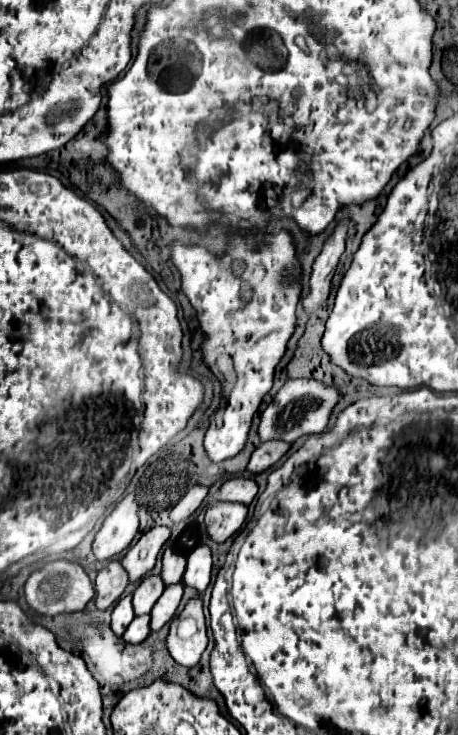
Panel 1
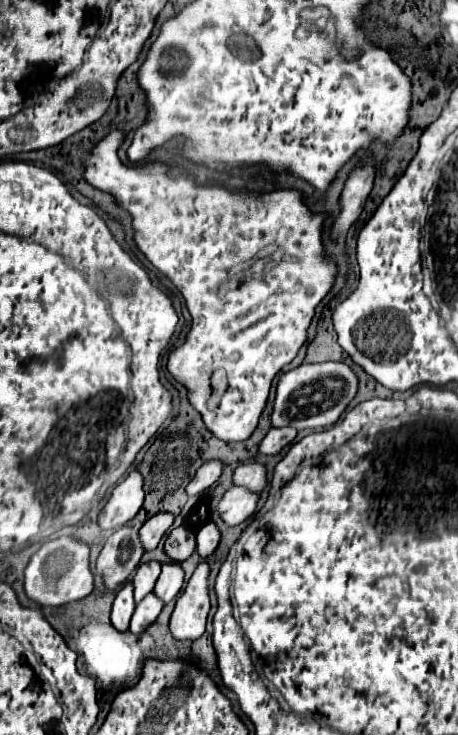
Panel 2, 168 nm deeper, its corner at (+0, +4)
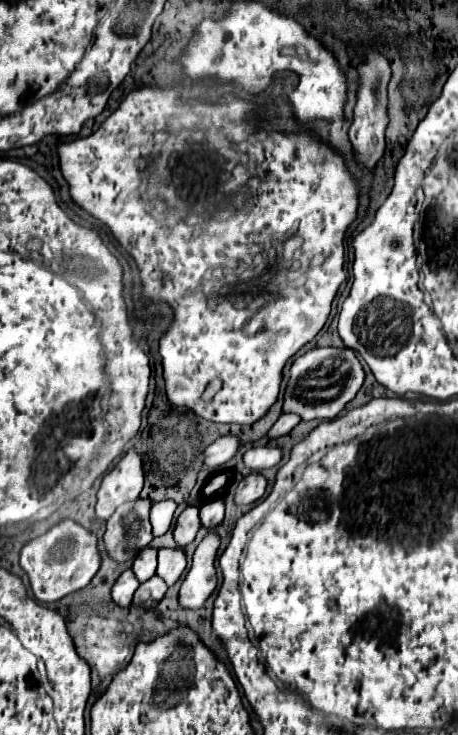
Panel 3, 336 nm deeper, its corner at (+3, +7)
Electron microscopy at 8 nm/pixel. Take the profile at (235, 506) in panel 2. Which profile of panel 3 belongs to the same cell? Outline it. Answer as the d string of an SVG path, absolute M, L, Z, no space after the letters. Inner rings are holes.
M249 474L247 478L243 478L237 486L235 492L235 502L237 504L253 504L257 502L267 488L267 480L263 474Z

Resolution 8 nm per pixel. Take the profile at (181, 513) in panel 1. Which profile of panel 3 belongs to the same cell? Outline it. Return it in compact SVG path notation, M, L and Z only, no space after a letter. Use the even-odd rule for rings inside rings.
M233 434L217 438L207 450L205 450L205 466L221 466L227 460L231 460L241 446L241 440Z

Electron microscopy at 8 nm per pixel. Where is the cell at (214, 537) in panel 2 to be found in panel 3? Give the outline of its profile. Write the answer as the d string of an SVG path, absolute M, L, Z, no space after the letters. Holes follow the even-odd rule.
M211 500L211 502L207 502L203 508L201 508L201 524L205 526L205 528L215 528L217 524L221 524L221 520L223 520L223 512L225 512L225 504L223 504L223 500Z

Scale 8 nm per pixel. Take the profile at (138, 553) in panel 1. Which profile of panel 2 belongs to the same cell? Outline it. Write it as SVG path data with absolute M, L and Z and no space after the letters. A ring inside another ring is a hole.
M158 513L154 517L150 517L142 529L140 529L140 543L144 547L144 551L152 551L156 549L158 541L162 539L162 535L166 533L166 529L174 523L174 515L172 513Z

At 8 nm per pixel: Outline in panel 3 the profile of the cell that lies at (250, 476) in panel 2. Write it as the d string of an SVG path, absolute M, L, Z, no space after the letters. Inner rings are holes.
M259 446L259 448L251 448L243 454L245 466L255 472L277 466L281 462L281 458L283 458L283 452L277 446Z

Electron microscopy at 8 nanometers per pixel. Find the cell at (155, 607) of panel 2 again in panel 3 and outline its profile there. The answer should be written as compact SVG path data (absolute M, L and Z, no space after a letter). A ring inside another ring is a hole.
M153 576L151 580L143 582L137 592L135 592L135 598L133 598L133 604L137 606L151 606L151 604L157 604L165 592L167 592L167 584L163 584L163 580L159 576Z

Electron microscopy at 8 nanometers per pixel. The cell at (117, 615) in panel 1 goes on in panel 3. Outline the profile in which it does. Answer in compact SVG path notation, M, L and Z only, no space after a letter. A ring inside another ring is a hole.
M125 570L125 572L117 578L117 582L115 582L115 586L113 586L113 592L111 592L115 604L119 604L119 606L131 606L133 594L135 594L135 590L139 588L139 584L141 584L141 582L135 578L133 570Z

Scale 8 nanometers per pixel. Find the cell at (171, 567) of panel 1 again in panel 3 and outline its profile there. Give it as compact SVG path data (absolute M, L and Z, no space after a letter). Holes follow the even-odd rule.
M187 506L177 522L175 522L175 528L173 528L173 536L175 536L175 542L185 548L187 544L193 542L197 530L201 528L201 522L199 522L199 508L197 506Z

